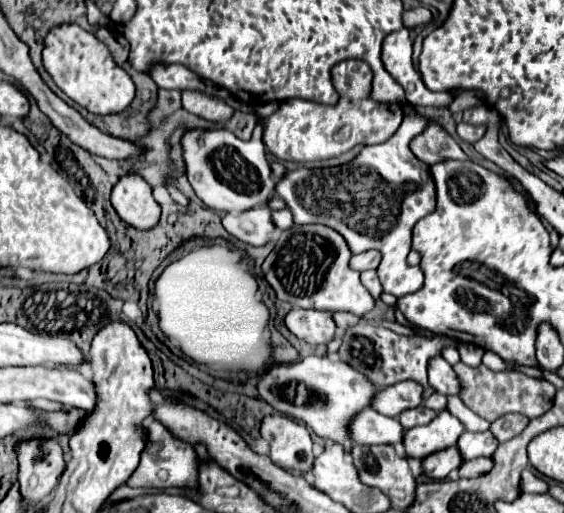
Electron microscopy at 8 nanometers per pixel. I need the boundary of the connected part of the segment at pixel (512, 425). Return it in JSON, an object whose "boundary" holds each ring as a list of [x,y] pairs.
{"boundary":[[[511,413],[511,415],[503,415],[503,417],[495,419],[491,423],[491,429],[489,431],[499,439],[499,443],[505,443],[505,441],[517,437],[525,429],[527,423],[529,423],[527,417],[521,417],[517,413]]]}

